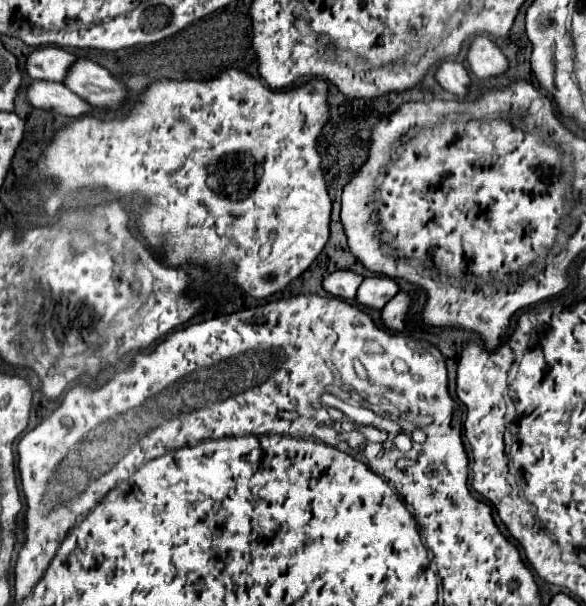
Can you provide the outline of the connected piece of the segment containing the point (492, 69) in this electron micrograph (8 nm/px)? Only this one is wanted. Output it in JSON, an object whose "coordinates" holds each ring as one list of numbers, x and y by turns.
{"coordinates":[[477,34,471,40,469,52,467,52,467,62,477,78,491,78,499,76,507,70,507,58,499,50,499,46,485,34]]}

